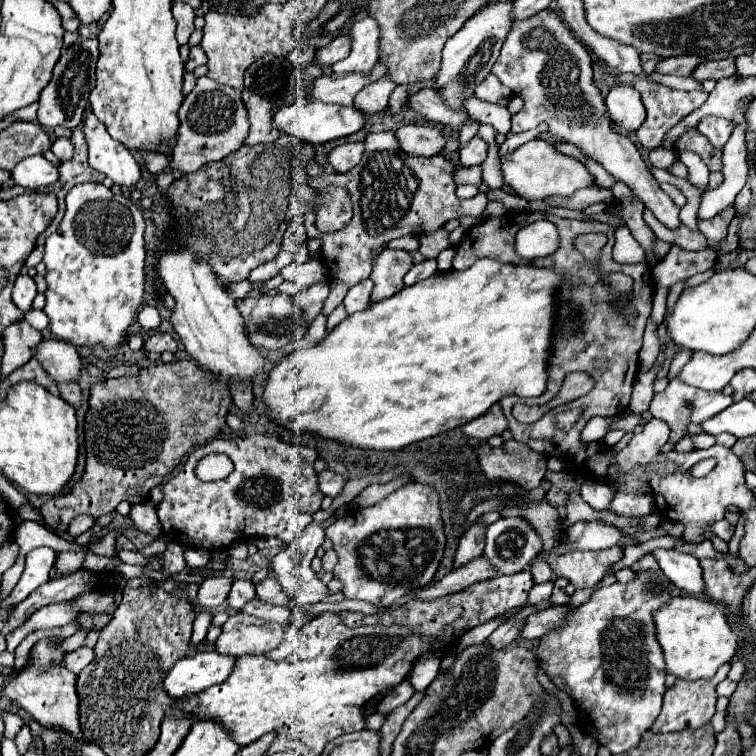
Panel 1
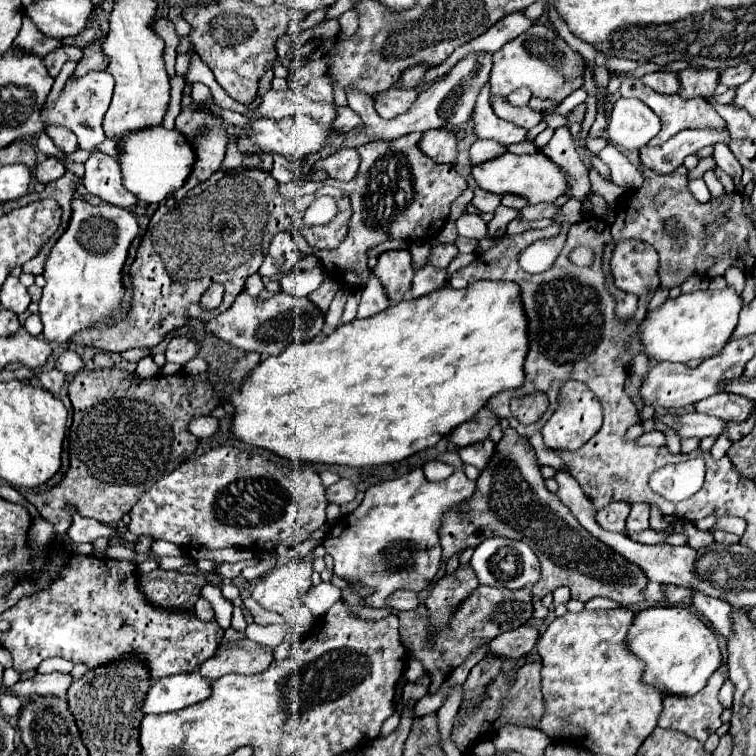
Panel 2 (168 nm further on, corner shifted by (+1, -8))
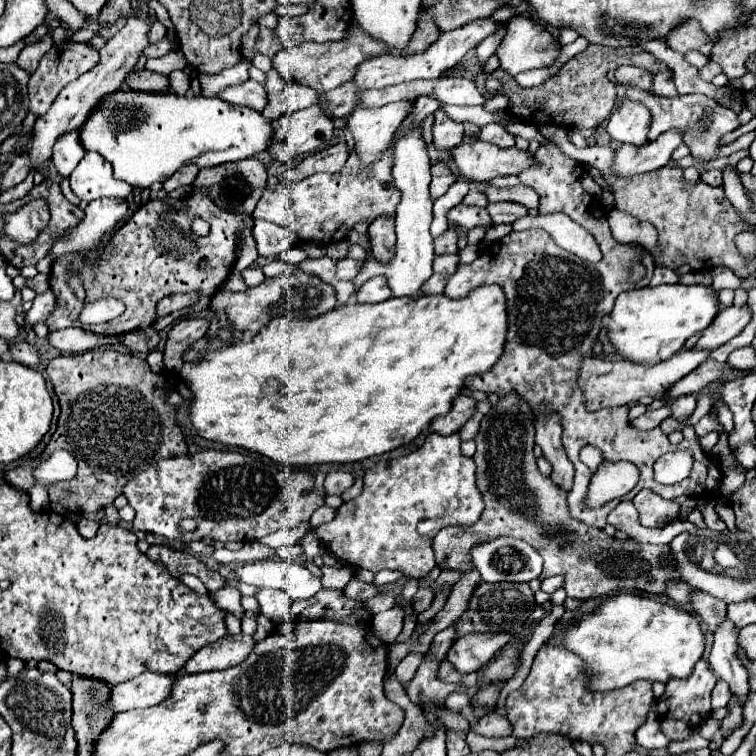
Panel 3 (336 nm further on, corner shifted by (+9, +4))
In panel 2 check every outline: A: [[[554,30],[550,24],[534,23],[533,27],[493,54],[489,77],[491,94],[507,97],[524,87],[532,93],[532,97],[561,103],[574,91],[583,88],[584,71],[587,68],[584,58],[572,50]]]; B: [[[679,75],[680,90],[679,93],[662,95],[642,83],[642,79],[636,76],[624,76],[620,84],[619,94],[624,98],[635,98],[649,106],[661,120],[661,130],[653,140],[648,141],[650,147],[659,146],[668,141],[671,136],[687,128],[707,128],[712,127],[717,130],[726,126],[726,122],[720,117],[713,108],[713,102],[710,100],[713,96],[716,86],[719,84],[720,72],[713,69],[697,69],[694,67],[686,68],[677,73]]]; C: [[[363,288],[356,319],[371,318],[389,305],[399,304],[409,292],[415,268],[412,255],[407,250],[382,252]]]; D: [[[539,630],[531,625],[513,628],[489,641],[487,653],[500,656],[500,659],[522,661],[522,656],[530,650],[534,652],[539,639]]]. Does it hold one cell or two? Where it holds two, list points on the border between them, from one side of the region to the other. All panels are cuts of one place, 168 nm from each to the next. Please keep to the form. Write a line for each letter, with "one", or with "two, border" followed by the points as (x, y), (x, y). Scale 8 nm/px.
A: one
B: two, border (678, 93), (685, 98), (703, 96), (709, 99)
C: two, border (372, 275), (381, 283), (389, 304)
D: one

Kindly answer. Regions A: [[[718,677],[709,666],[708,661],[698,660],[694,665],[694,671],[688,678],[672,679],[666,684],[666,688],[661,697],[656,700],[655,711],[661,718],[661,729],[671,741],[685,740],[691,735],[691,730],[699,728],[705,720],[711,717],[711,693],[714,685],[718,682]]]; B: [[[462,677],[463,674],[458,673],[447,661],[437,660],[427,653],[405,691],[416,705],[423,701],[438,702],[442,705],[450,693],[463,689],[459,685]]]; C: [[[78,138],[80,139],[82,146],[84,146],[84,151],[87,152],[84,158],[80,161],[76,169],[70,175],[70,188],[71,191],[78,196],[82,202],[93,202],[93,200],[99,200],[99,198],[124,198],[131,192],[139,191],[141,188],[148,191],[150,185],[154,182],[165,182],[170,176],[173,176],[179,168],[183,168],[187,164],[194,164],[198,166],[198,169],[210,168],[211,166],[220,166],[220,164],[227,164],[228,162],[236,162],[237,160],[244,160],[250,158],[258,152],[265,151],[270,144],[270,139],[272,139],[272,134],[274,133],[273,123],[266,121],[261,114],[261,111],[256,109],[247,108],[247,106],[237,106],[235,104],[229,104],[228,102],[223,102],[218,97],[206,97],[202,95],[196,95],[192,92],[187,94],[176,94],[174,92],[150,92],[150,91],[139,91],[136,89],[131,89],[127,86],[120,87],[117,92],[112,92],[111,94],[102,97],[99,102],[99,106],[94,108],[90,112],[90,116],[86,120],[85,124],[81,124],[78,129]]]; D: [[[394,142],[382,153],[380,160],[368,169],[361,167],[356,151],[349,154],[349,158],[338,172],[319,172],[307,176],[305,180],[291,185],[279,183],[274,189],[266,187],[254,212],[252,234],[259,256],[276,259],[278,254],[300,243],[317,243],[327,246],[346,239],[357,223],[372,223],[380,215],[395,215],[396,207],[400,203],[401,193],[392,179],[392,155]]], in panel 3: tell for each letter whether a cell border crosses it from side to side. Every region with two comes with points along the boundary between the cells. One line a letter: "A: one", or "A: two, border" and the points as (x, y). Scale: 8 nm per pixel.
A: two, border (661, 719), (681, 719), (691, 729)
B: two, border (441, 661), (437, 674), (438, 677), (447, 682), (458, 683)
C: two, border (87, 152), (99, 153), (111, 165), (113, 174), (134, 191)
D: two, border (253, 219), (266, 219), (284, 225), (300, 242)

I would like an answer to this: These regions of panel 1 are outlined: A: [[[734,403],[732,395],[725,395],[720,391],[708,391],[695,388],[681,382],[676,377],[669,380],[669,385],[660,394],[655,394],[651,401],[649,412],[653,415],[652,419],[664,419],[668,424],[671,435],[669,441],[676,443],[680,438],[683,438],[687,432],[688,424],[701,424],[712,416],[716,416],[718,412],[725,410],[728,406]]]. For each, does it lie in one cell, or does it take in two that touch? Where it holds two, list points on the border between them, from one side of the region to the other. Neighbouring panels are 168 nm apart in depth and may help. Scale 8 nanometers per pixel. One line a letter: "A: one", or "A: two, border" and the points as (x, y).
A: one

